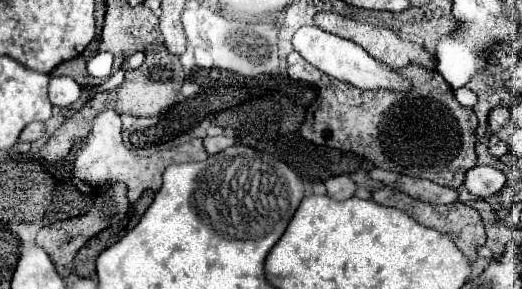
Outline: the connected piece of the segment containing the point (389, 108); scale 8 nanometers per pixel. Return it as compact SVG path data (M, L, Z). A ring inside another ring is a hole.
M292 51L288 55L288 75L296 81L316 85L320 101L320 104L315 103L318 106L312 107L315 110L310 109L310 114L306 115L310 122L300 126L301 135L316 145L352 151L372 161L376 167L400 175L430 179L452 189L460 187L464 183L464 173L476 165L474 145L478 119L474 111L456 101L452 87L436 71L420 65L408 65L398 69L398 73L414 83L410 91L362 91L318 71L296 51ZM332 109L340 109L340 113L332 113ZM442 171L452 171L454 179L442 179Z

